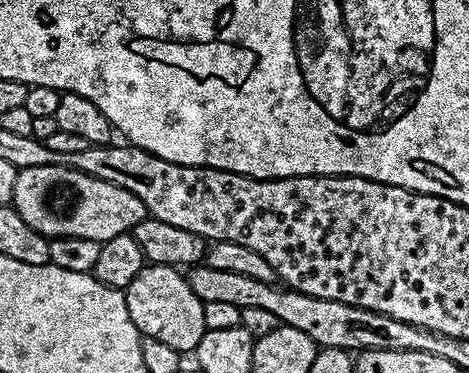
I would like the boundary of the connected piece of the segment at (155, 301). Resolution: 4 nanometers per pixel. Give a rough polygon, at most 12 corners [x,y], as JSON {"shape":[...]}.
{"shape":[[144,264],[125,290],[133,323],[190,354],[203,301],[174,265]]}

